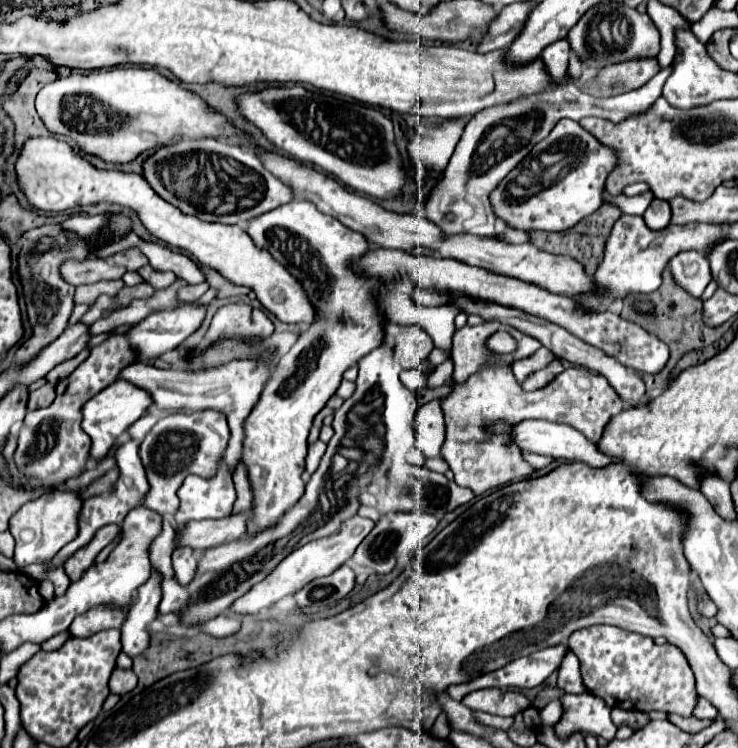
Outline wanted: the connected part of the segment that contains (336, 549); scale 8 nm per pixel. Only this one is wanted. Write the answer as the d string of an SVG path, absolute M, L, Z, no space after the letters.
M353 516L347 518L341 524L341 530L337 534L325 536L325 538L317 538L307 542L305 546L297 548L295 552L291 552L275 570L273 574L269 574L269 578L265 578L263 582L259 582L257 586L253 586L253 590L249 590L249 594L241 596L233 606L231 612L235 614L257 614L259 610L275 604L277 600L281 600L287 594L295 594L297 590L301 590L301 586L309 584L313 578L321 578L331 574L333 570L337 570L339 566L343 566L355 552L355 548L361 544L361 540L373 530L373 520L369 518L361 518L361 516Z

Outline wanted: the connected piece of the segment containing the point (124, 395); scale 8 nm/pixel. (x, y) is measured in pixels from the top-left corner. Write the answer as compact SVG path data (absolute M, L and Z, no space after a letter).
M117 380L103 388L99 394L95 394L93 398L89 398L83 408L81 408L81 414L83 414L83 422L81 422L81 428L89 434L91 438L91 456L101 460L109 448L113 446L113 442L135 422L143 416L143 412L149 408L149 393L142 388L135 386L134 384L125 380Z

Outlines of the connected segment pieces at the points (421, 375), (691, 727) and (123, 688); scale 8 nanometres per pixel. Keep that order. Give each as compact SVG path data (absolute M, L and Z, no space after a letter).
M403 370L401 372L401 382L411 390L417 392L423 388L423 384L427 382L427 372L425 370Z
M671 714L669 720L671 720L675 726L679 726L681 730L685 730L685 732L699 732L701 728L707 728L707 726L713 724L713 720L699 720L699 718L695 718L695 716L683 718L683 716L677 716L677 714Z
M115 668L115 672L112 672L111 680L109 680L111 694L123 696L123 694L131 692L135 686L137 686L137 676L133 674L133 670L119 670L119 668Z

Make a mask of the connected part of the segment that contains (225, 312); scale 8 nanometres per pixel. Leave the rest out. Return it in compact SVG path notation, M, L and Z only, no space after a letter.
M227 304L215 312L205 340L209 344L221 334L253 334L255 338L269 338L271 332L273 324L263 310L253 308L251 304Z

